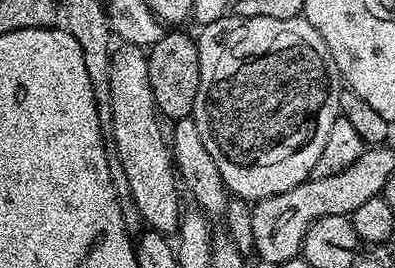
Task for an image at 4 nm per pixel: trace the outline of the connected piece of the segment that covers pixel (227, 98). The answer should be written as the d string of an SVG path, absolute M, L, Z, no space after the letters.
M224 16L198 32L201 76L193 117L205 149L221 172L224 187L236 198L258 200L289 192L289 188L306 182L325 148L333 120L341 114L339 69L325 40L302 16L293 20Z

